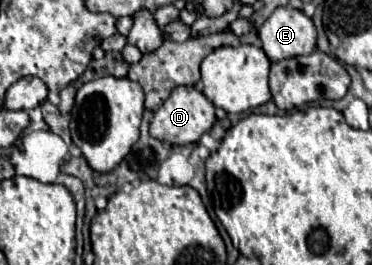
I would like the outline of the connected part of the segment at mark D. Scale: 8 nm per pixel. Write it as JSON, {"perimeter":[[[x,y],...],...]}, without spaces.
{"perimeter":[[[175,86],[169,98],[155,110],[155,116],[151,120],[151,136],[173,146],[195,144],[205,132],[211,130],[213,122],[215,106],[207,100],[207,96],[201,90],[197,90],[195,86]]]}

